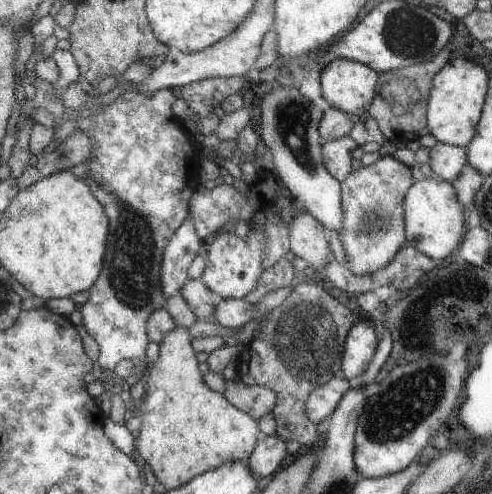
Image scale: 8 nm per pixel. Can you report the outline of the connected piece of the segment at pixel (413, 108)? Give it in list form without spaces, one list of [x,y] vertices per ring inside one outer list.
[[[444,46],[428,62],[378,73],[376,96],[370,103],[365,116],[376,120],[386,140],[400,144],[419,138],[420,130],[427,126],[426,111],[430,88],[432,88],[432,79],[449,61],[450,51]]]

